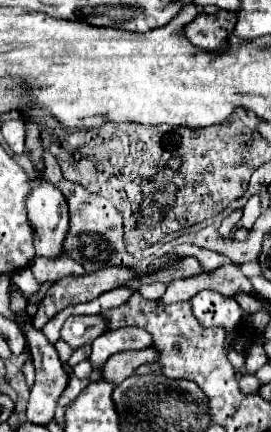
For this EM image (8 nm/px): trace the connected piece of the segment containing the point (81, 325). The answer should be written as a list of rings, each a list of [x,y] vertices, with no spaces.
[[[70,315],[62,327],[62,339],[76,349],[92,343],[104,331],[108,331],[108,319],[102,315]]]

